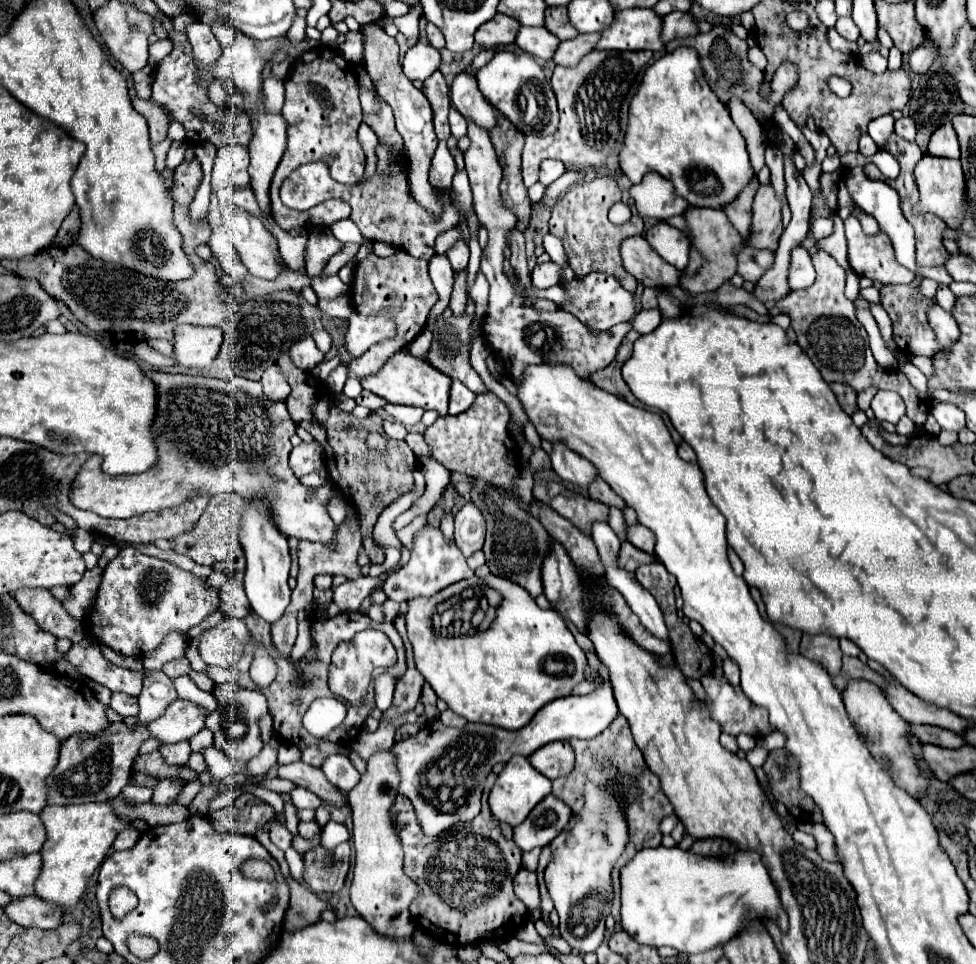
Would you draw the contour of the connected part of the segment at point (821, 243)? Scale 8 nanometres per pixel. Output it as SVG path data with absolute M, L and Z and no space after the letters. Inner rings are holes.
M834 214L833 220L834 232L832 232L830 236L826 236L826 238L816 240L816 248L818 248L818 250L826 250L826 252L836 258L844 270L848 272L850 266L847 260L847 240L844 223L838 214Z

